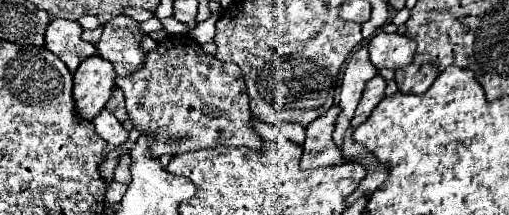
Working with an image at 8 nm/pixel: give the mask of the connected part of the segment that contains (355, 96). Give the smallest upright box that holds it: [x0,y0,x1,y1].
[335,43,377,147]

